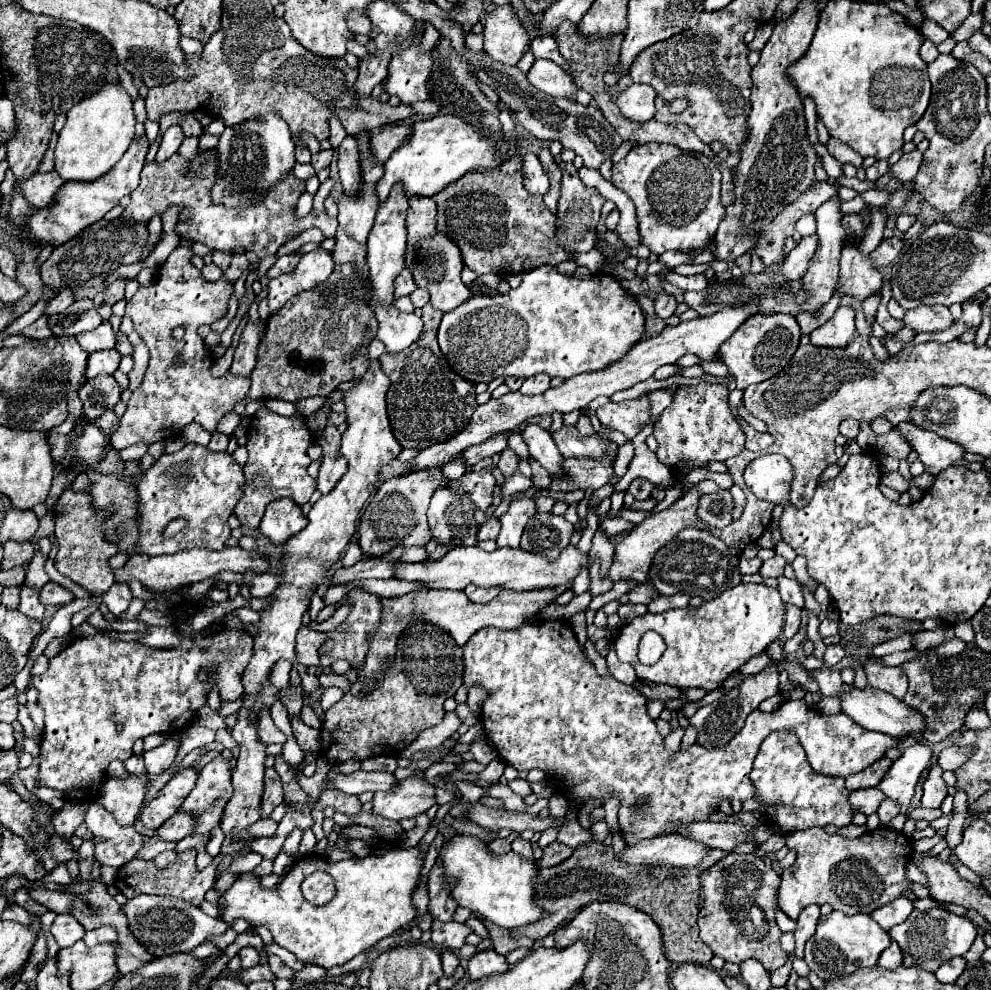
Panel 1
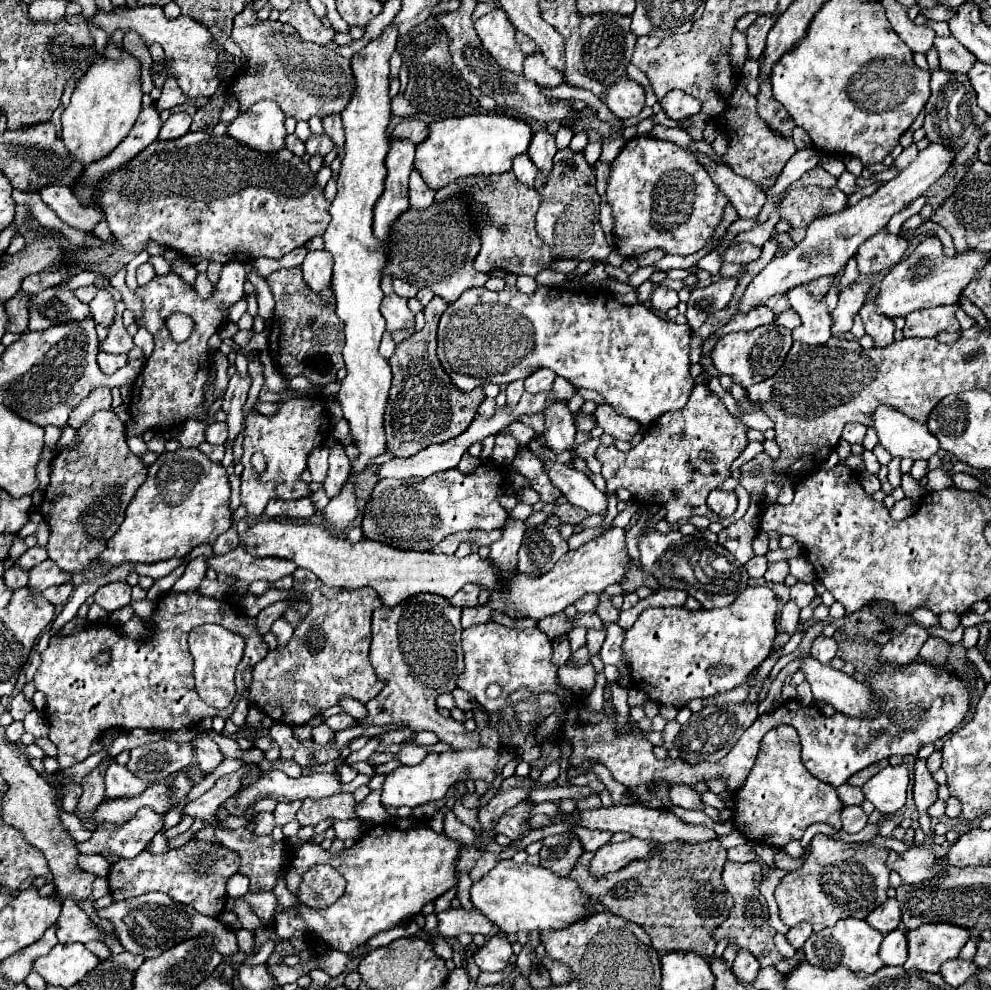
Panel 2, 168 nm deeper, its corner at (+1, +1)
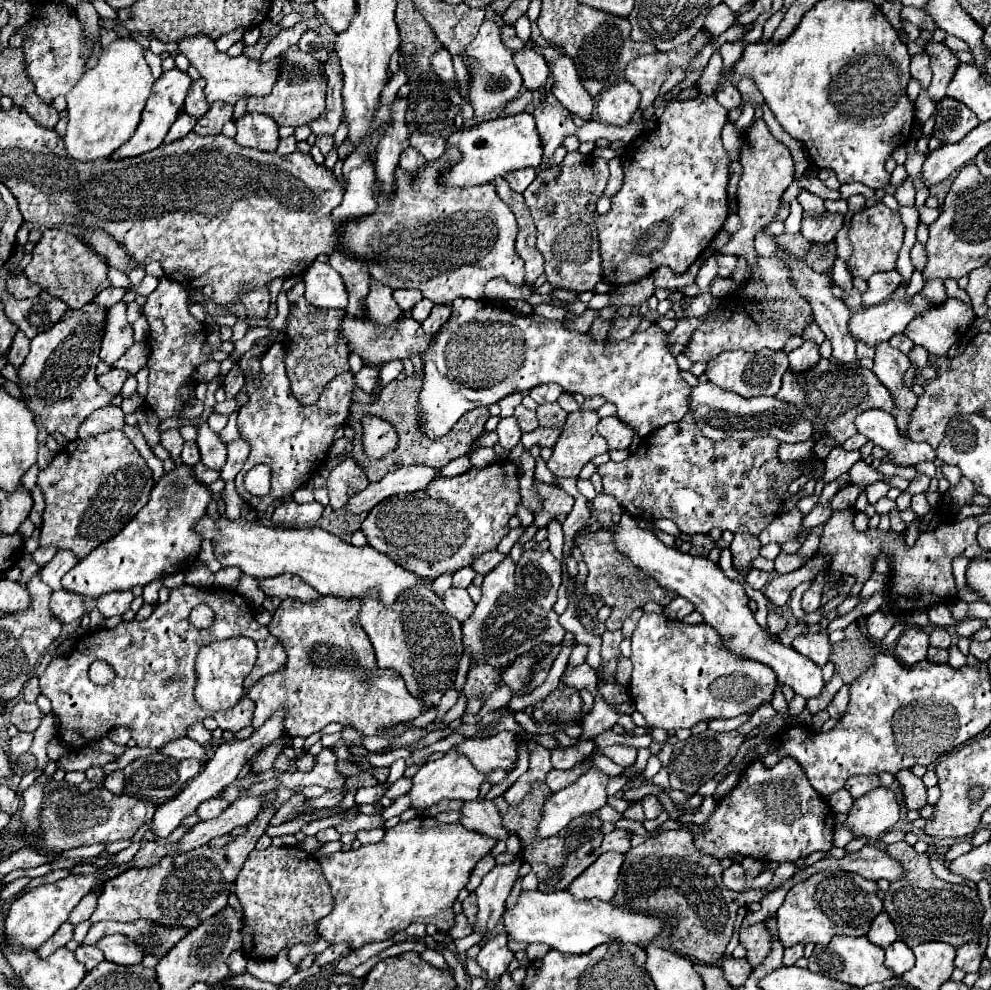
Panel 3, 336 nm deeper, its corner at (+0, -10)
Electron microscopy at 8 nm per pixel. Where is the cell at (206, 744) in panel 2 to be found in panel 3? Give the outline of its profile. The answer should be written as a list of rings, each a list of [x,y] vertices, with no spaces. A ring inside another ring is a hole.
[[[190,737],[168,741],[168,745],[160,747],[160,753],[174,759],[204,759],[206,757],[206,749],[198,745],[196,741],[192,741]]]

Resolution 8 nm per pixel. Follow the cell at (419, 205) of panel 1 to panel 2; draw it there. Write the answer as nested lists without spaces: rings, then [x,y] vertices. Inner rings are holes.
[[[417,170],[411,172],[411,178],[409,178],[409,200],[411,200],[411,206],[413,210],[425,210],[433,204],[433,196],[435,196],[435,190],[431,190],[421,174]]]

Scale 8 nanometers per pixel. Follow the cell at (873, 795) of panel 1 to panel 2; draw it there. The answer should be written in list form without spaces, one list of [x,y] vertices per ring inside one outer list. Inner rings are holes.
[[[841,784],[837,788],[837,794],[839,794],[839,798],[845,806],[861,806],[865,802],[863,790],[855,788],[855,786],[849,786],[849,784]]]

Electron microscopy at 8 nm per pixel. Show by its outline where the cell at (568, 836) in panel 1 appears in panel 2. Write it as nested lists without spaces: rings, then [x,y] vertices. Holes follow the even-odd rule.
[[[573,826],[571,832],[577,834],[577,838],[579,838],[583,850],[587,850],[587,852],[599,850],[599,846],[607,844],[609,838],[613,836],[611,832],[603,832],[603,830],[587,830],[587,828],[581,828],[581,826]]]

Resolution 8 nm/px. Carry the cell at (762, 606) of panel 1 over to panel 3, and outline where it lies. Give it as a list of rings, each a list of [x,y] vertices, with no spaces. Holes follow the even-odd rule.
[[[644,613],[632,635],[632,681],[630,693],[636,709],[646,717],[650,727],[660,729],[692,729],[700,721],[732,719],[744,713],[754,713],[762,703],[770,703],[778,687],[776,673],[766,665],[750,659],[734,657],[718,637],[716,629],[706,623],[686,625],[682,621],[670,621],[664,615]]]

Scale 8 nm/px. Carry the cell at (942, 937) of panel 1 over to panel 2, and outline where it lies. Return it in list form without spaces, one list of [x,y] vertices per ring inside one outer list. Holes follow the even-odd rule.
[[[937,922],[923,924],[915,930],[907,930],[905,936],[909,946],[909,958],[903,968],[939,972],[943,962],[959,956],[961,948],[969,940],[969,930]]]

